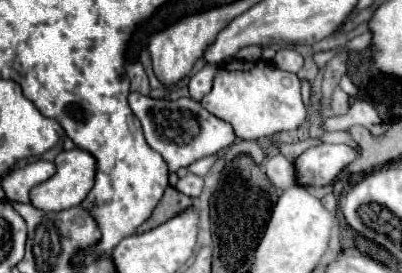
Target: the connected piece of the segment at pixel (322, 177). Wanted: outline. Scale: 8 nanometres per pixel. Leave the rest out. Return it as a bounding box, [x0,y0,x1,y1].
[294,144,356,186]

